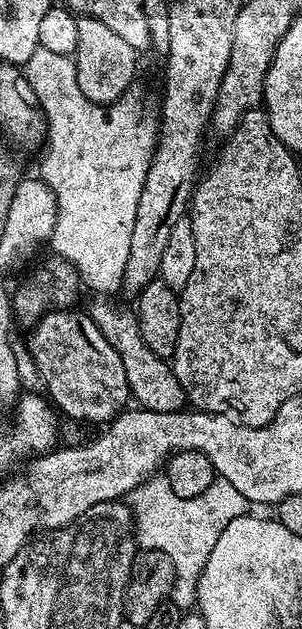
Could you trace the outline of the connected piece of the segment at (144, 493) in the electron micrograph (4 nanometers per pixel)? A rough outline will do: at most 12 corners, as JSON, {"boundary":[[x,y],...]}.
{"boundary":[[166,478],[125,502],[140,548],[172,561],[170,602],[196,606],[217,537],[249,504],[229,481],[177,497]]}

